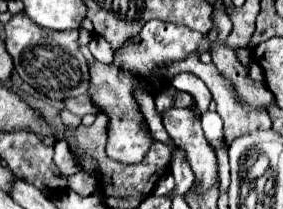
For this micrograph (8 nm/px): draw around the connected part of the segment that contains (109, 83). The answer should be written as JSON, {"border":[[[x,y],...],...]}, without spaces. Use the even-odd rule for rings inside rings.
{"border":[[[160,20],[148,21],[139,36],[131,36],[119,52],[115,52],[115,58],[111,64],[93,62],[89,64],[89,76],[91,84],[87,94],[95,104],[99,104],[101,112],[109,116],[109,138],[107,138],[107,156],[121,162],[121,164],[137,164],[145,158],[151,144],[155,142],[151,130],[145,126],[145,118],[141,114],[139,102],[135,100],[135,90],[143,88],[151,92],[153,96],[161,92],[169,82],[161,74],[161,70],[177,60],[183,60],[191,54],[203,54],[209,52],[210,40],[197,31],[193,31],[185,25],[166,23]]]}

